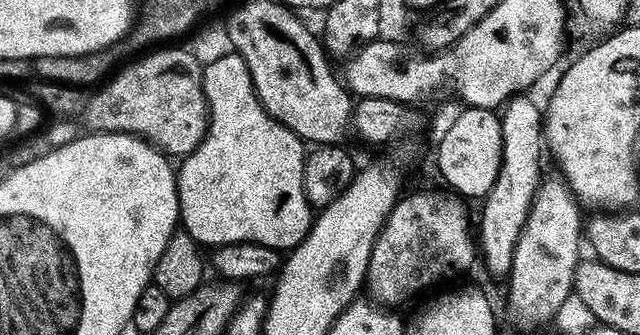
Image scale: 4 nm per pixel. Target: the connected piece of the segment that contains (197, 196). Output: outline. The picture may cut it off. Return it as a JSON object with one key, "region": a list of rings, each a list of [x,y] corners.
{"region":[[[233,52],[203,66],[205,99],[208,101],[208,130],[201,143],[179,162],[176,194],[180,196],[179,224],[197,245],[215,247],[257,241],[277,251],[291,251],[301,245],[312,228],[314,209],[304,194],[303,171],[306,145],[278,123],[262,107],[246,63]]]}

